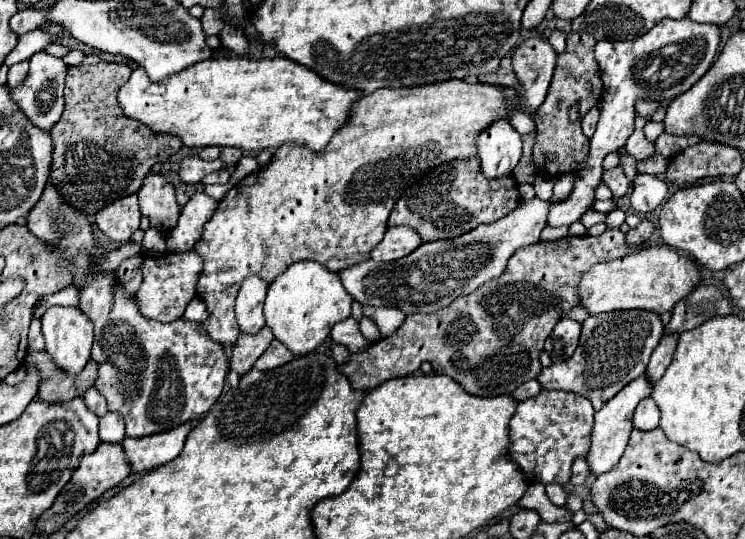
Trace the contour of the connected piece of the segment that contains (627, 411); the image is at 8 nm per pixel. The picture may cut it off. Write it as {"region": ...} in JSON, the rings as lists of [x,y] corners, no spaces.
{"region":[[[645,375],[635,379],[633,383],[629,383],[629,387],[621,389],[619,395],[615,395],[613,399],[609,399],[597,413],[595,413],[595,421],[593,421],[593,431],[591,431],[591,443],[589,443],[589,451],[587,451],[587,465],[593,477],[603,475],[607,471],[611,471],[611,467],[617,465],[617,461],[621,459],[625,445],[629,441],[629,433],[633,429],[633,411],[637,407],[637,403],[645,397],[651,395],[651,385],[647,383]]]}

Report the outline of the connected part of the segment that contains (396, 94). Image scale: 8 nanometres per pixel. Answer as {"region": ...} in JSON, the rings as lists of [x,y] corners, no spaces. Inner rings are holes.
{"region":[[[451,79],[421,87],[377,89],[357,99],[347,125],[335,133],[325,151],[313,153],[299,145],[283,145],[277,149],[267,167],[247,175],[229,189],[193,247],[203,259],[197,295],[209,311],[209,317],[199,323],[201,331],[205,331],[209,339],[215,339],[223,349],[237,343],[241,331],[234,314],[235,297],[241,281],[249,275],[259,275],[271,283],[297,261],[315,261],[329,271],[341,271],[369,259],[369,251],[385,235],[387,217],[405,187],[441,163],[475,157],[475,135],[495,119],[509,119],[509,111],[503,105],[501,91],[493,85],[471,85],[461,79]]]}

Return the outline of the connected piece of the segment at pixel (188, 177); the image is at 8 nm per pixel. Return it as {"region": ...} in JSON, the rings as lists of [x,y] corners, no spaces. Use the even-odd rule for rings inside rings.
{"region":[[[187,155],[181,159],[181,165],[179,165],[179,181],[185,185],[197,185],[205,175],[209,175],[211,171],[217,171],[221,167],[227,171],[233,171],[233,167],[223,165],[219,159],[203,161],[197,155]]]}

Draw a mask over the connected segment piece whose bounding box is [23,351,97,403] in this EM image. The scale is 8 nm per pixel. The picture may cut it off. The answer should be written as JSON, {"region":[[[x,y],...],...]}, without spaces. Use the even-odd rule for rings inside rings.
{"region":[[[29,351],[23,367],[27,371],[35,369],[41,377],[37,399],[45,403],[63,403],[73,397],[81,397],[97,379],[97,363],[89,361],[79,375],[65,375],[45,351]]]}

